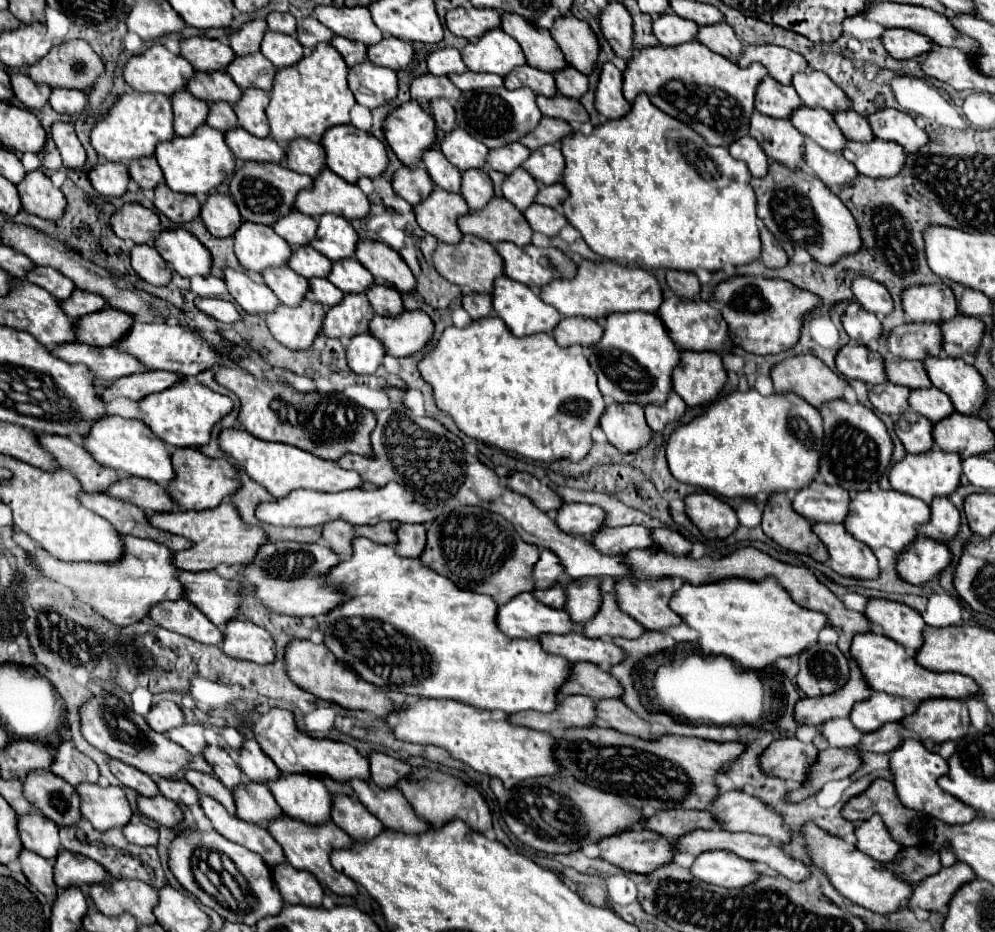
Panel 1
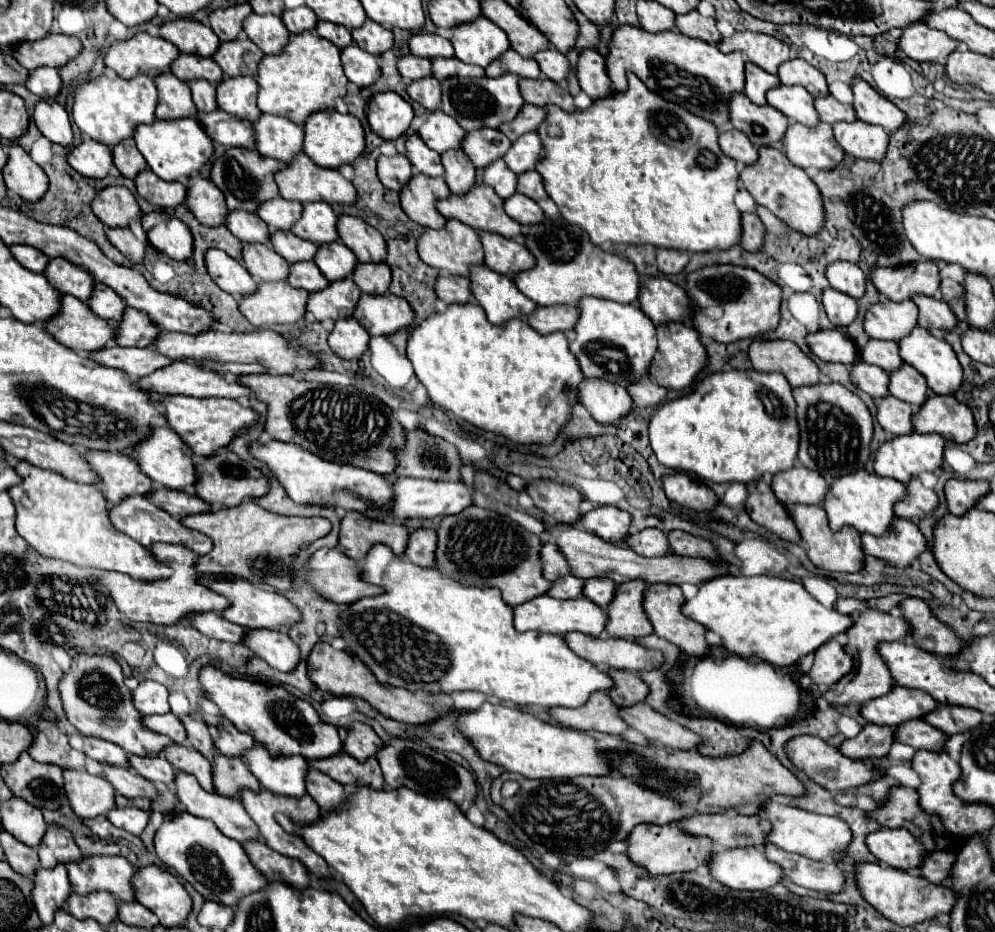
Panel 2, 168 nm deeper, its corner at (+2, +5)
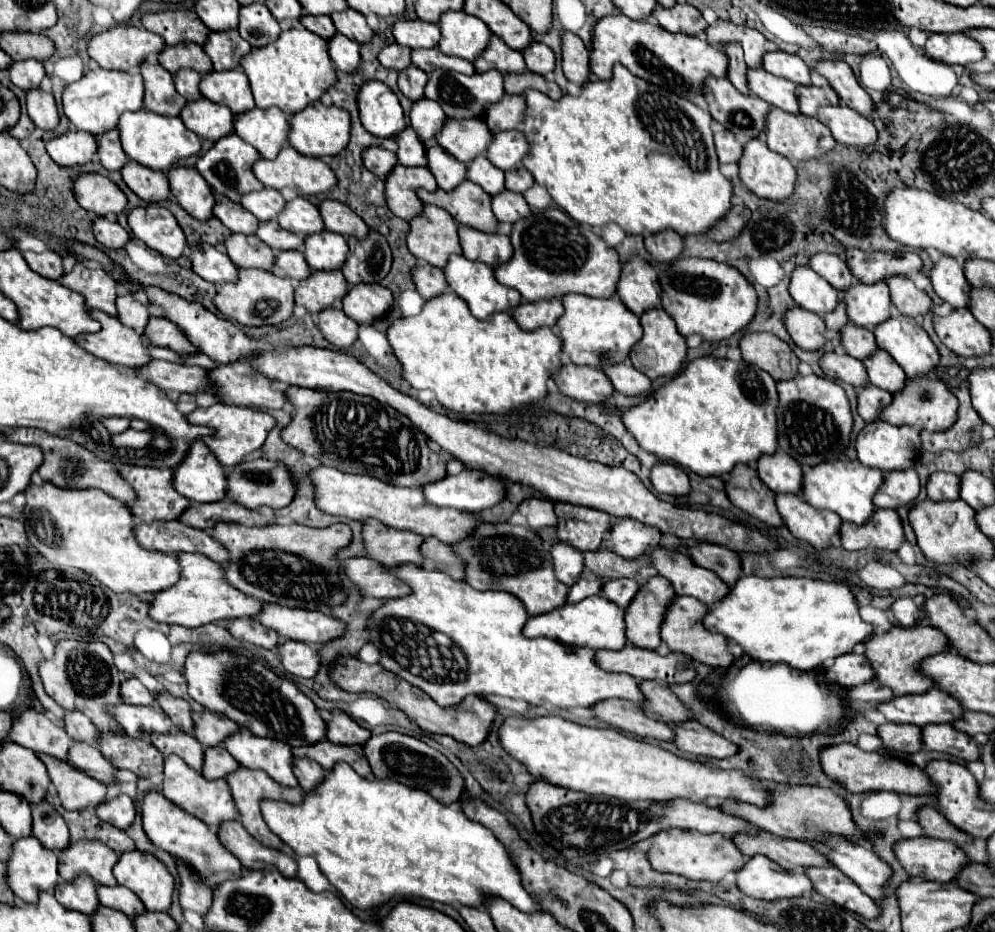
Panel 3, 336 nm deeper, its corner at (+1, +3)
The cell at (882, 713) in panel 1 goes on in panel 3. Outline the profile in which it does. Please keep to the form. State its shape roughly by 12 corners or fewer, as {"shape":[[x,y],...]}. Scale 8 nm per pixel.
{"shape":[[941,691],[879,705],[893,723],[953,723],[961,703]]}

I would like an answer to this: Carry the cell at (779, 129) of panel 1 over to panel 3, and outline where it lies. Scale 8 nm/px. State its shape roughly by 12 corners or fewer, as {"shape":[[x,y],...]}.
{"shape":[[707,77],[703,97],[739,143],[763,137],[769,103]]}

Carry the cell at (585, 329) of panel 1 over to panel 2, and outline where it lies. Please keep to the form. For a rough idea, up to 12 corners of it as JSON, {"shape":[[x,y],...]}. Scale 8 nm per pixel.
{"shape":[[574,305],[538,307],[528,323],[542,335],[574,329]]}

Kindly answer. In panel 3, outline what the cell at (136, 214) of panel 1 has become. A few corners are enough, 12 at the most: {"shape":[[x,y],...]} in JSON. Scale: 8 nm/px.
{"shape":[[99,173],[73,177],[77,203],[99,217],[125,211],[121,189]]}

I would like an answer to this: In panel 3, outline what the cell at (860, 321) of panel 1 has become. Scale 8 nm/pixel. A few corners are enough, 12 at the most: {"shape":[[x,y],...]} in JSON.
{"shape":[[795,267],[789,295],[817,315],[839,303],[839,291],[809,267]]}

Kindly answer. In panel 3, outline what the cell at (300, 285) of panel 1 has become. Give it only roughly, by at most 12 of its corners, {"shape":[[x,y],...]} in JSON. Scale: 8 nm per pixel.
{"shape":[[231,233],[225,249],[233,265],[269,271],[275,251],[257,235]]}

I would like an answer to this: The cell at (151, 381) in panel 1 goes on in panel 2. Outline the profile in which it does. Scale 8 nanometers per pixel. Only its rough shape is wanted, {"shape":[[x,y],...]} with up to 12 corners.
{"shape":[[188,361],[136,381],[142,391],[248,397],[248,387]]}

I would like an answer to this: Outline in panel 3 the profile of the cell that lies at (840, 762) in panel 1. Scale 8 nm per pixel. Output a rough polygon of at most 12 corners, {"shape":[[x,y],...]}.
{"shape":[[879,725],[877,735],[889,749],[923,749],[921,727]]}

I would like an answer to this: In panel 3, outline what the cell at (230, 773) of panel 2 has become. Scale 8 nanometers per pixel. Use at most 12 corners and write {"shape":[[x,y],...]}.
{"shape":[[223,745],[203,747],[207,779],[235,771],[235,759]]}

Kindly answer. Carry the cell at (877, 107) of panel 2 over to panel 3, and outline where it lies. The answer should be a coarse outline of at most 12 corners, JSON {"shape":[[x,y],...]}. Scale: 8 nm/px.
{"shape":[[843,59],[817,61],[841,103],[871,115],[871,97]]}

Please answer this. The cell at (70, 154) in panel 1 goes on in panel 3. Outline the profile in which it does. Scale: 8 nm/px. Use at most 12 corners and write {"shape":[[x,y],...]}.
{"shape":[[27,91],[27,113],[39,129],[57,127],[59,115],[51,93]]}

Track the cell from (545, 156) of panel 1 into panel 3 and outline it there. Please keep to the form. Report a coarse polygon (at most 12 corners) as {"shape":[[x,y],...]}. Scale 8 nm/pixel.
{"shape":[[521,131],[493,135],[485,157],[501,171],[527,155]]}

